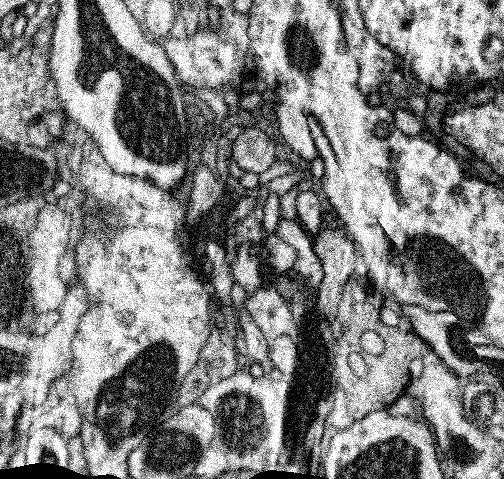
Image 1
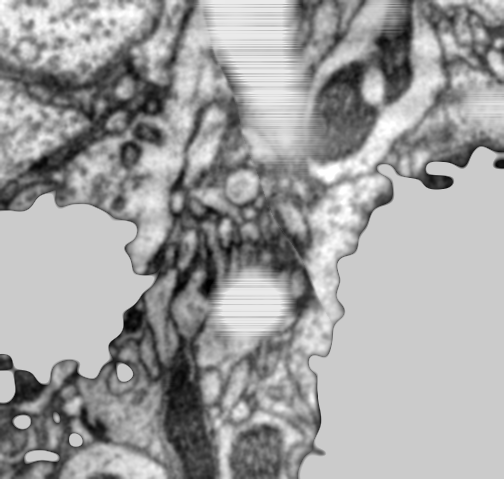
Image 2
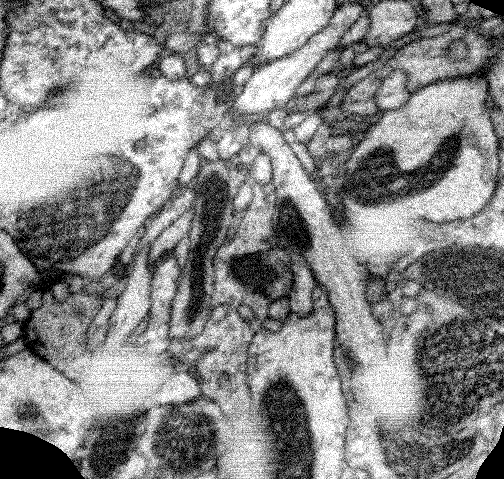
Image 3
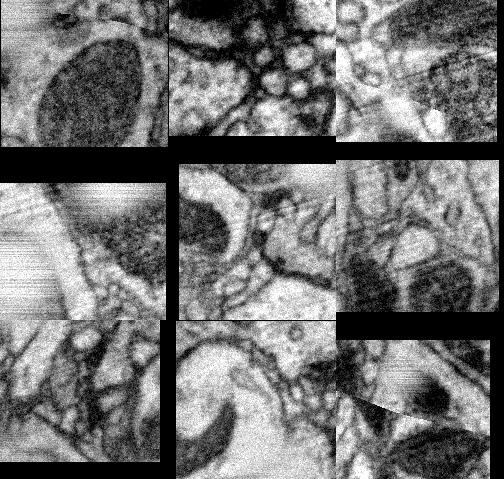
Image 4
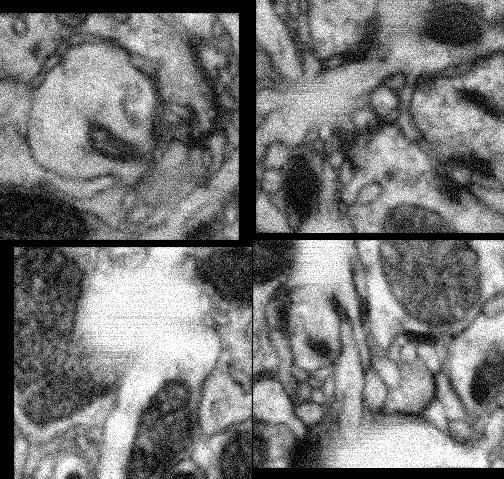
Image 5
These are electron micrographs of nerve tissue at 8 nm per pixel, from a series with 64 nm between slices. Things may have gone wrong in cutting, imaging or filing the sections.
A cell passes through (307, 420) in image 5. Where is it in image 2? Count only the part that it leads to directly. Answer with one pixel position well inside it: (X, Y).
(238, 383)

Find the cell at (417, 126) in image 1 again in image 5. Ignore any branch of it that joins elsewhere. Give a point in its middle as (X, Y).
(382, 99)

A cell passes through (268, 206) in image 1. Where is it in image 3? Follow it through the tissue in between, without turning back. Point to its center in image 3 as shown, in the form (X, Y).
(245, 193)

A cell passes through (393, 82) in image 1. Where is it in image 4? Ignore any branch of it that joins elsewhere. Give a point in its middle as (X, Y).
(264, 56)

